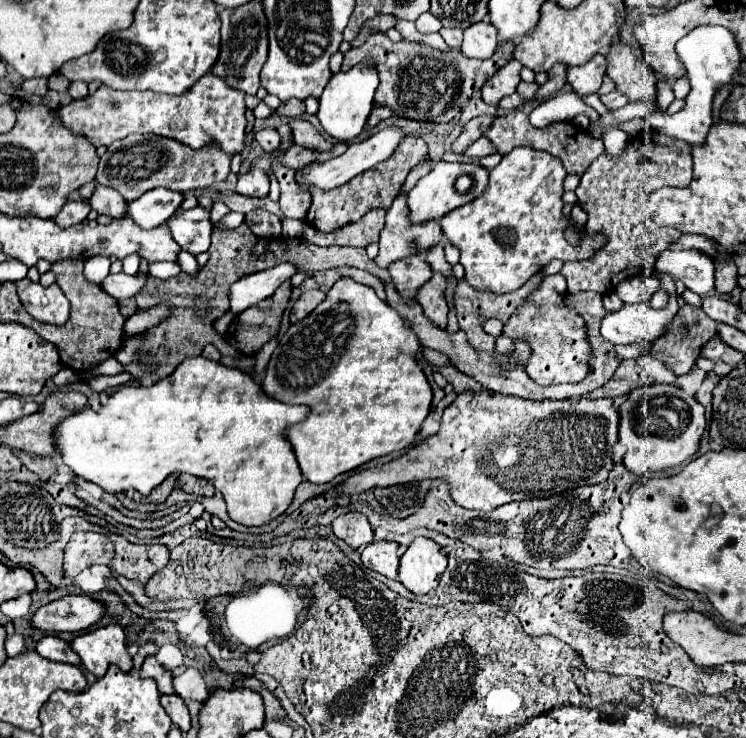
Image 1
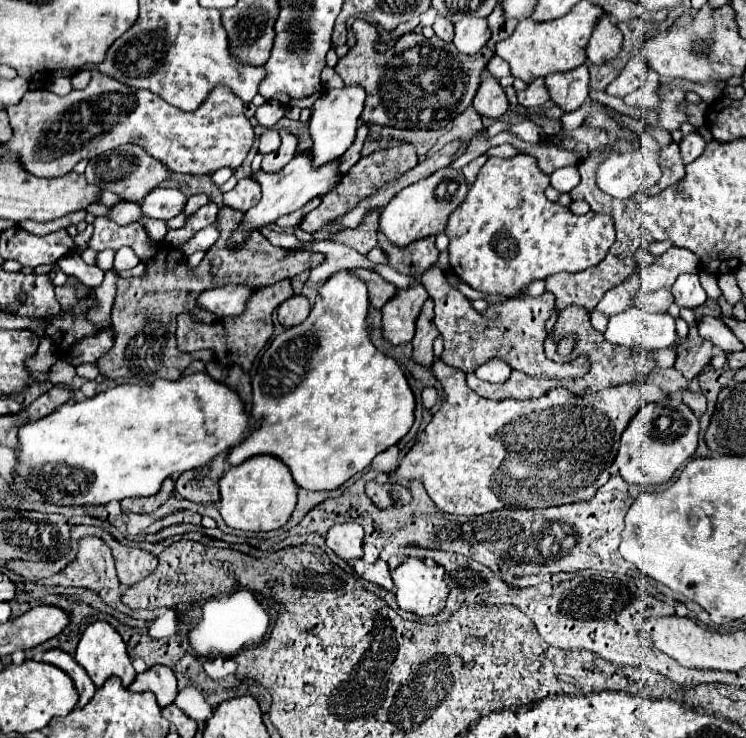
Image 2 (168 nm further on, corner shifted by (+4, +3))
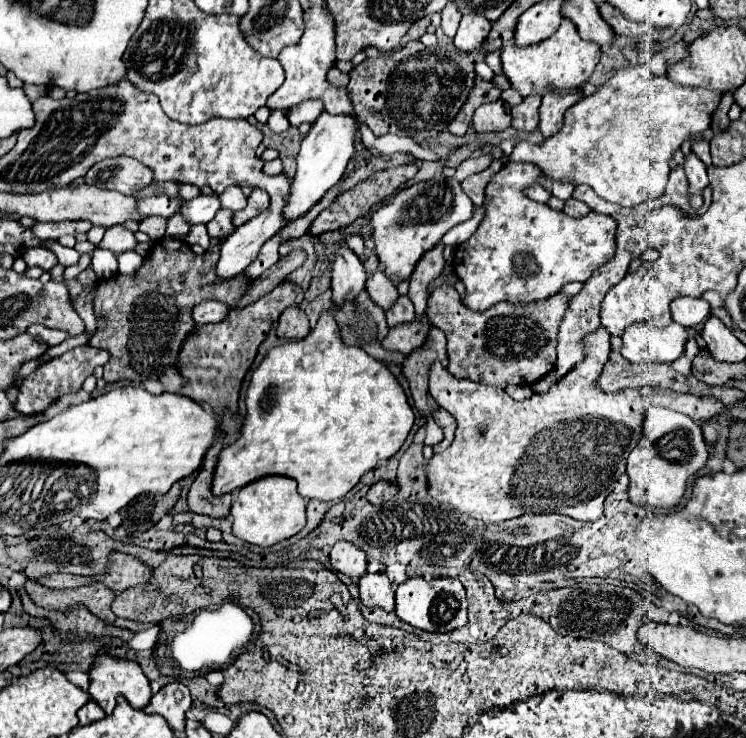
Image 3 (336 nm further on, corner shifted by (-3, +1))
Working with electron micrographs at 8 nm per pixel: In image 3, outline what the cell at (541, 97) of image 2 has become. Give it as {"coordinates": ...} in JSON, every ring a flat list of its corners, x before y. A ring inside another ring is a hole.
{"coordinates":[[526,96,522,104,512,108,512,128,532,132,536,130,538,120,538,108,540,108,540,96]]}

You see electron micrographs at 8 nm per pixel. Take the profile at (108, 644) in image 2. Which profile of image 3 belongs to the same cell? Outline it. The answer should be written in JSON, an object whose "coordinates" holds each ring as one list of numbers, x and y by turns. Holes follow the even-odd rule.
{"coordinates":[[106,652,98,654,96,656,96,664,92,666,90,670,90,676,92,676,92,682,90,682,90,698,110,716,112,710,116,708,116,698,118,696,124,696,126,702,136,708,136,710,142,710,148,706,150,698,152,698,152,692,150,692,150,682,148,678,144,676,142,668,136,664,136,662,130,662,130,660,118,660,118,658,112,658,108,656]]}

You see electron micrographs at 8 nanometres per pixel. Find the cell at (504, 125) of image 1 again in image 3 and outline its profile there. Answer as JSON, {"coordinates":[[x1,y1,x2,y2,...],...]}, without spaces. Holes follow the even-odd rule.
{"coordinates":[[484,154,484,156,480,156,480,158,468,158,468,160,464,160,464,162,456,168,454,180,462,182,462,180,466,180,468,176,486,170,486,168,490,166,490,162,492,162,492,156,490,156,490,154]]}

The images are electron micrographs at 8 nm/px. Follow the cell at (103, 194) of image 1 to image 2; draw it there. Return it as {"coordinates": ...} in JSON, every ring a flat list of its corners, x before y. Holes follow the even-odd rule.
{"coordinates":[[121,200,117,202,115,206,109,206,109,220,117,222,117,224,129,224,133,220,141,220,141,208,139,204,133,204,133,202,127,202,127,200]]}

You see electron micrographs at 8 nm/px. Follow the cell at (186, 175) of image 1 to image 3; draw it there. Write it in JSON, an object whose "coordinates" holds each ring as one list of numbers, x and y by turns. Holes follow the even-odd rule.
{"coordinates":[[126,156,106,158,88,170,84,182,122,194,134,194,136,190,146,188,152,182,152,170,142,168,138,160]]}

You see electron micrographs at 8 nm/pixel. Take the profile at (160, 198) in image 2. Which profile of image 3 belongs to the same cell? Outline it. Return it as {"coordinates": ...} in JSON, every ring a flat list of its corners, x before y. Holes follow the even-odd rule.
{"coordinates":[[198,196,190,202,184,202,180,208,180,214,190,222,190,224,208,224,216,212,220,210,220,198,218,196]]}

